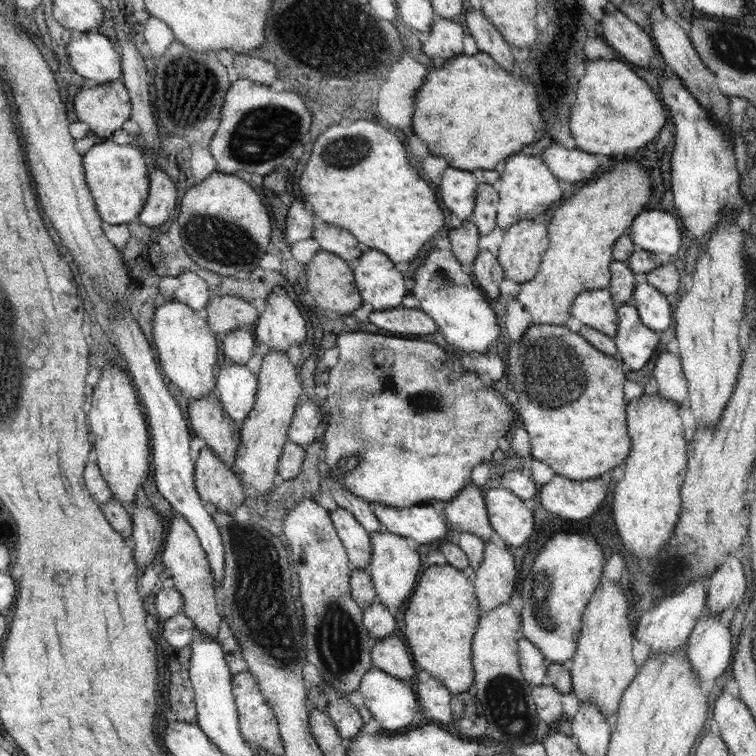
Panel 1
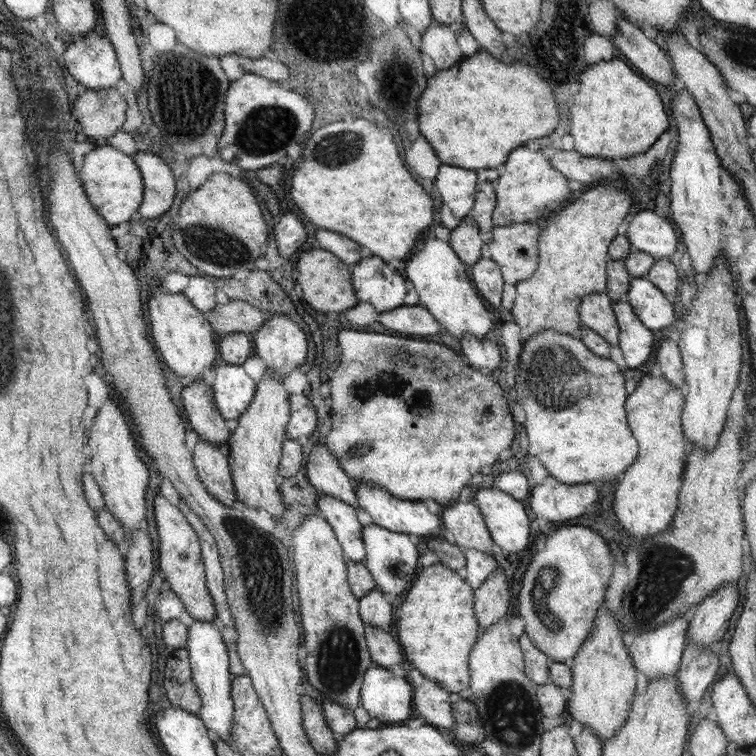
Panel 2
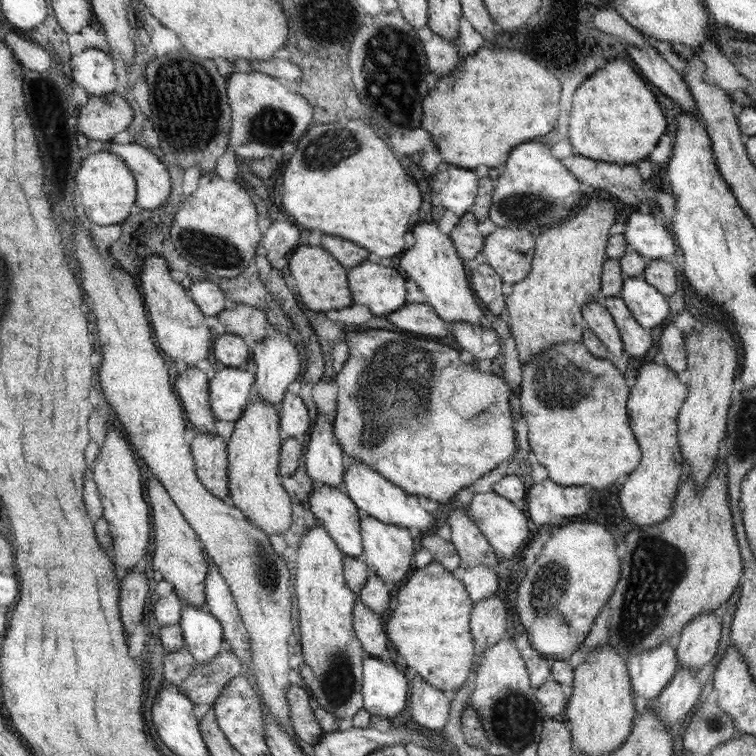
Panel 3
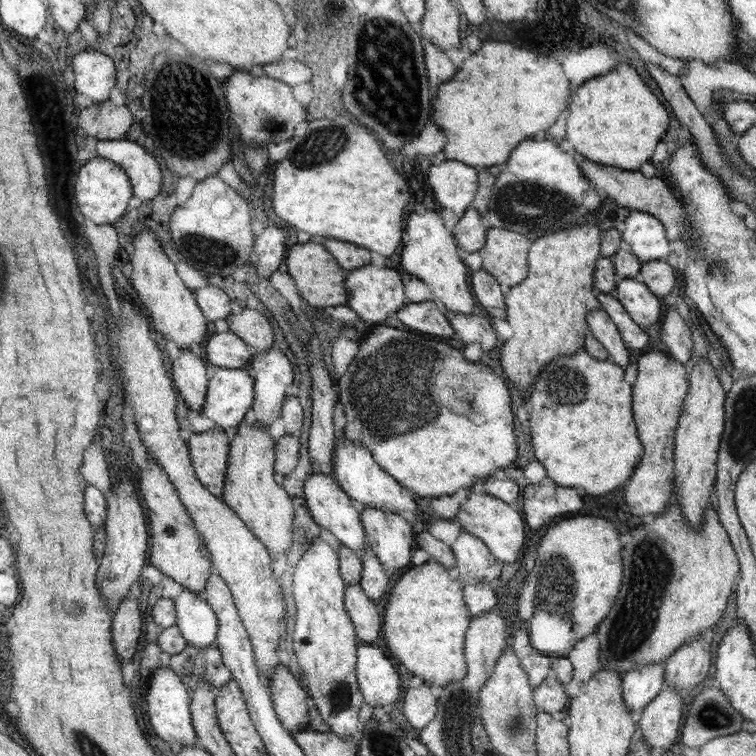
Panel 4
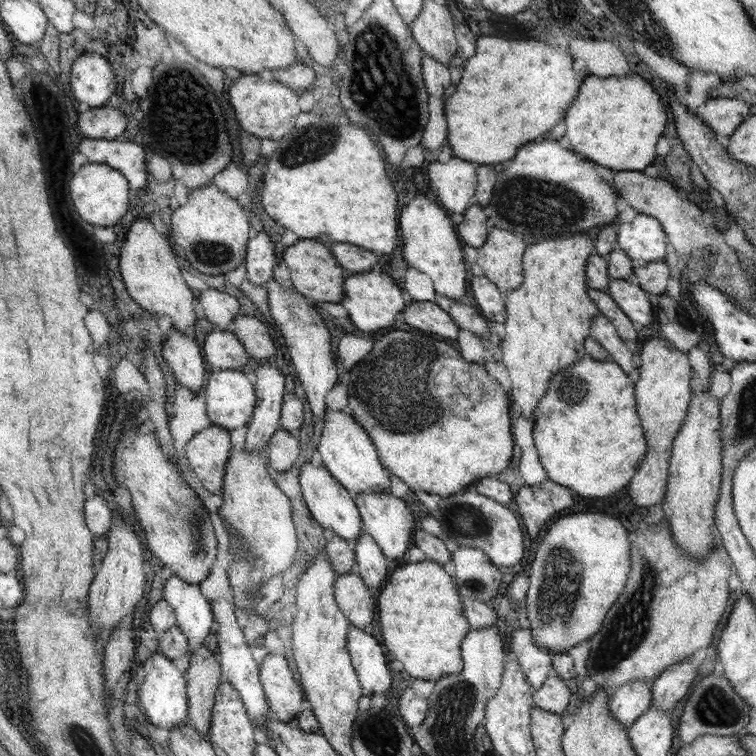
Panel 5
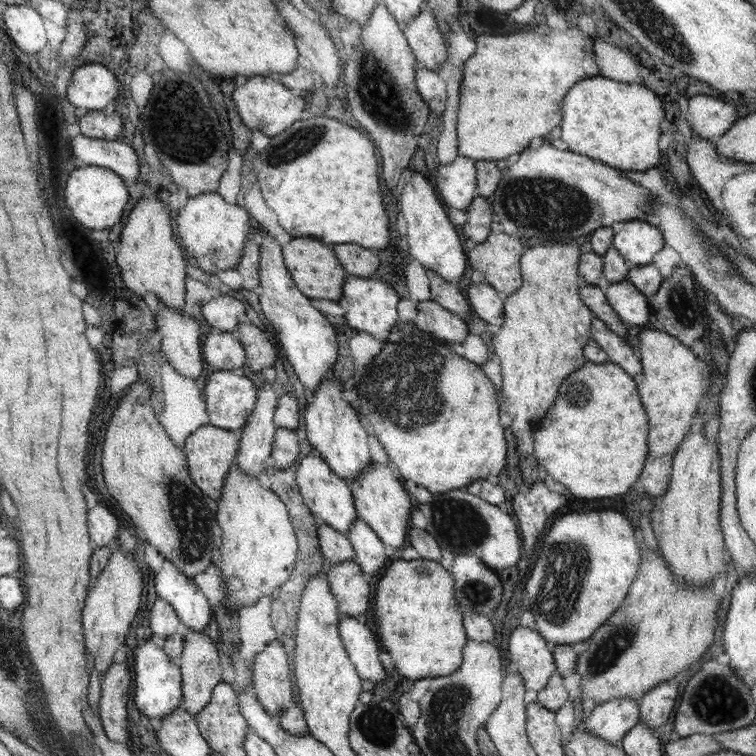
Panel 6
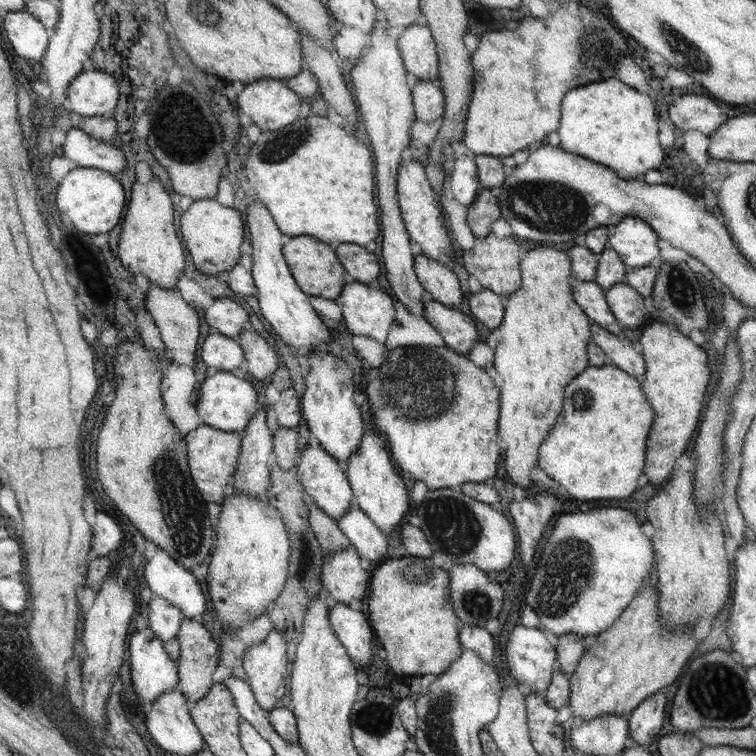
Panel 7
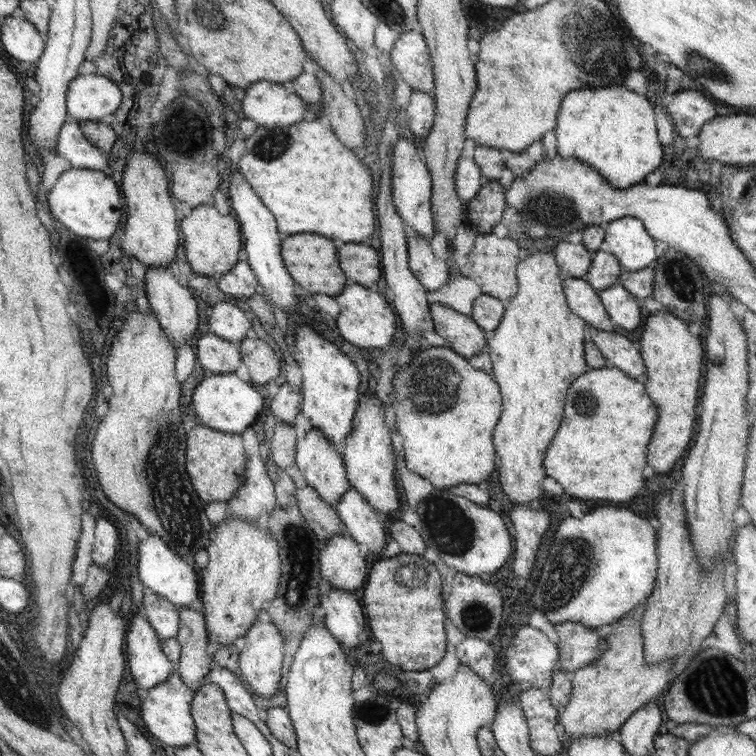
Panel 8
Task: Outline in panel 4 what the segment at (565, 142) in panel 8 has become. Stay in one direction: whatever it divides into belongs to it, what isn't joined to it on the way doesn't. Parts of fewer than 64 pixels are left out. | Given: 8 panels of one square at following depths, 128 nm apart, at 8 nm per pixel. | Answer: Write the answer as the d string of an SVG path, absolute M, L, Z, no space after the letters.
M618 63L614 70L584 82L570 104L568 140L574 150L592 162L608 164L614 168L639 170L654 154L656 144L668 128L668 110L644 84L632 65Z

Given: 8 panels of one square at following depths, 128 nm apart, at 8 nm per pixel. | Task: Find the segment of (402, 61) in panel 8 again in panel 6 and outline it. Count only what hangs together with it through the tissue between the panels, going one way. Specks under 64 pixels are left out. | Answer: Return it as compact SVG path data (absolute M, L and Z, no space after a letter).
M422 12L416 19L403 26L405 37L417 57L419 68L439 73L448 62L442 30L430 12Z

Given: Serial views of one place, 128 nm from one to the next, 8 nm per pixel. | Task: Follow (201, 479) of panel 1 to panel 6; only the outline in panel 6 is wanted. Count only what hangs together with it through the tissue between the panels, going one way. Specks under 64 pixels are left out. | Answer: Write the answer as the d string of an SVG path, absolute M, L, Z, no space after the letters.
M208 424L198 428L188 436L183 449L185 459L188 461L189 472L198 488L201 488L206 496L219 501L222 498L226 475L229 474L229 468L232 467L232 460L234 460L236 450L238 450L238 434Z

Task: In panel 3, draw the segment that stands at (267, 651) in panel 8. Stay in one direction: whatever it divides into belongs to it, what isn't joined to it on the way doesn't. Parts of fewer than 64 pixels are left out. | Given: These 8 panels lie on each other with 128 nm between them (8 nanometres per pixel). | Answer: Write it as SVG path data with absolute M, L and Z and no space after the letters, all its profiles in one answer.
M294 685L289 688L289 707L292 713L293 729L305 744L314 746L321 742L326 733L310 706L310 696L304 688Z

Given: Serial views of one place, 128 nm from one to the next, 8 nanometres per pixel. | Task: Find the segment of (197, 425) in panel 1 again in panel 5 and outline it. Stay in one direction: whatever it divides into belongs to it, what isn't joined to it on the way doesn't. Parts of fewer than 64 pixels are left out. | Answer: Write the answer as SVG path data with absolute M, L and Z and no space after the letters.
M174 326L163 342L162 356L175 376L175 380L192 392L204 389L206 362L198 342L189 334L180 334Z

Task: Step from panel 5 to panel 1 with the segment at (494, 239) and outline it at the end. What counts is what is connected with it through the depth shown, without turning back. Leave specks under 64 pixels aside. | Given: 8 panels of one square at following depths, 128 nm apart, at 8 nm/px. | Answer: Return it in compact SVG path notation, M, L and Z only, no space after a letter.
M544 219L521 220L503 229L501 234L497 260L505 268L506 278L520 285L532 280L551 243L548 222Z

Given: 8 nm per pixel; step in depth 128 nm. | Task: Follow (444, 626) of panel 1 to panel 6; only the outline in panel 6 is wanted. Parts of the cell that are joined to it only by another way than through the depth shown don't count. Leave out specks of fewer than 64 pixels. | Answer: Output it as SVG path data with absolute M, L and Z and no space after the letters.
M414 527L409 539L421 559L394 560L382 574L374 595L376 632L402 676L416 681L452 675L464 662L462 648L469 640L462 626L462 607L458 608L454 598L455 579L440 566L442 549L428 531Z

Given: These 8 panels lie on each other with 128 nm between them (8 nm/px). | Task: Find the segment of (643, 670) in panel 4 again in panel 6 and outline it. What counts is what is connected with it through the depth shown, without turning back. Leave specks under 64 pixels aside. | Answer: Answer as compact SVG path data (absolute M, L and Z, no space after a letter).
M615 699L596 705L591 714L582 720L583 726L589 729L602 740L608 740L612 744L620 744L621 740L629 731L640 722L640 703L636 699Z

